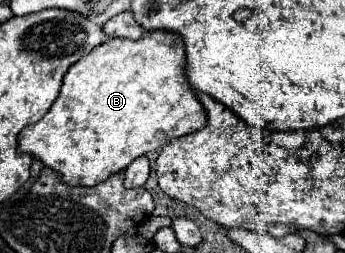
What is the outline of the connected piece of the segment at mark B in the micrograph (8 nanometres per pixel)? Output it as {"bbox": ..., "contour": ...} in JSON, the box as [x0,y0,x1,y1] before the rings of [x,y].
{"bbox":[19,30,207,186],"contour":[[[151,30],[139,40],[109,38],[67,70],[61,92],[49,112],[19,134],[19,152],[33,154],[59,172],[71,186],[93,186],[107,176],[125,170],[135,158],[169,144],[171,138],[205,128],[207,112],[187,80],[185,60],[185,42],[177,32]]]}

